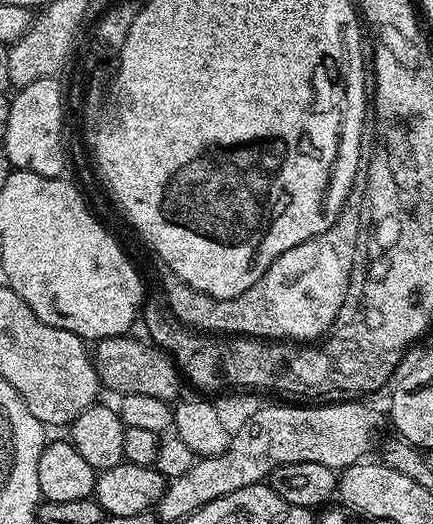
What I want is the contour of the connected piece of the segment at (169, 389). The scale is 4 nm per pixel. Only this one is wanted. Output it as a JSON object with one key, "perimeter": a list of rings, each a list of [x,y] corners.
{"perimeter":[[[131,334],[110,336],[94,345],[93,363],[100,385],[104,389],[112,388],[115,394],[149,394],[149,398],[178,401],[184,395],[185,381],[171,357],[150,343],[142,344],[133,337]]]}

